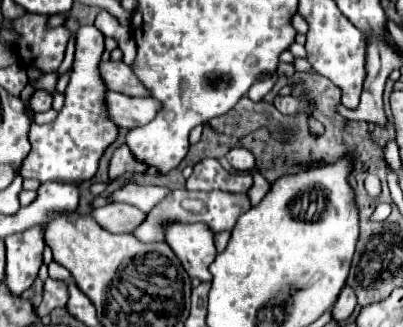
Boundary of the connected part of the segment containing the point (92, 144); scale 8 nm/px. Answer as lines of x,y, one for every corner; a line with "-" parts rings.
82,25
76,33
76,53
70,73
70,83
64,91
64,107
58,117
46,125
32,123
30,145
32,151
28,161
22,165
24,179
62,181
62,183
82,183
90,181
96,171
104,151
116,141
118,125
108,117
104,95
106,85
100,77
100,59
104,53
104,35
94,25

